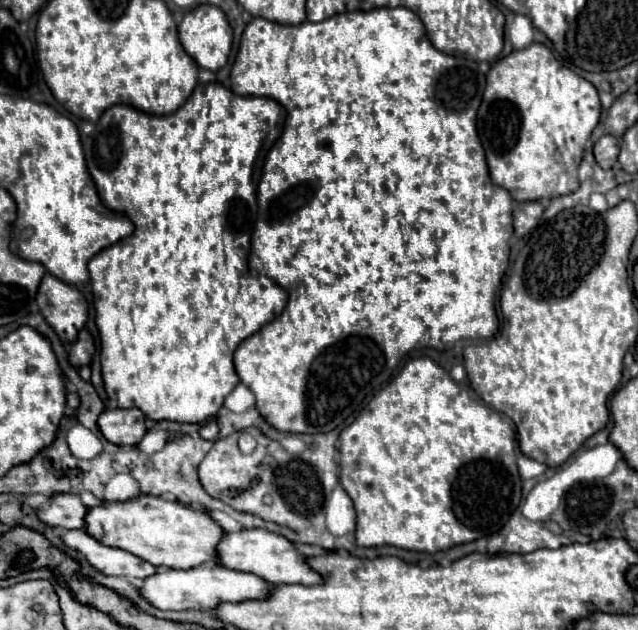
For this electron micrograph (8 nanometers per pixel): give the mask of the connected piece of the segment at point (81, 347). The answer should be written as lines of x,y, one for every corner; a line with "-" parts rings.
82,329
78,333
78,339
74,343
70,343
70,347
68,347
68,361
70,361
70,365
76,367
76,369
80,369
82,365
90,365
94,349
96,347
94,347
92,335
86,329

